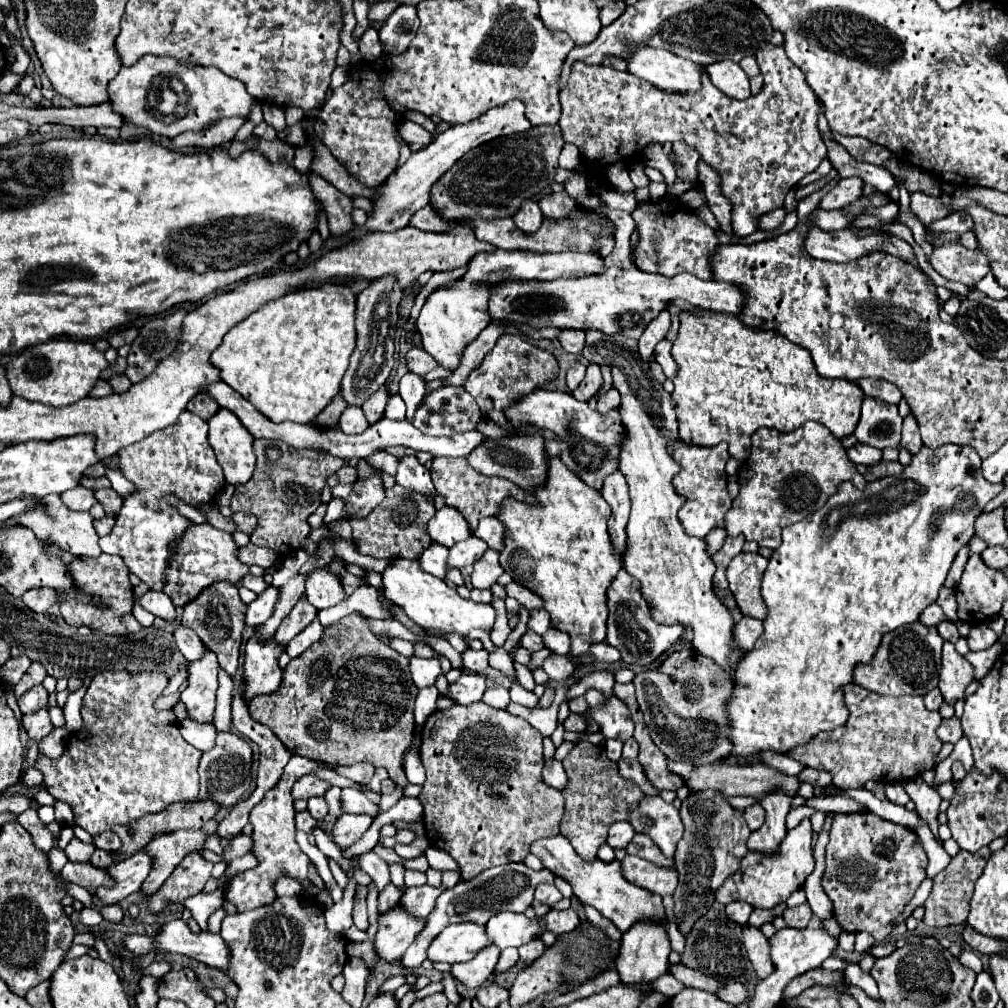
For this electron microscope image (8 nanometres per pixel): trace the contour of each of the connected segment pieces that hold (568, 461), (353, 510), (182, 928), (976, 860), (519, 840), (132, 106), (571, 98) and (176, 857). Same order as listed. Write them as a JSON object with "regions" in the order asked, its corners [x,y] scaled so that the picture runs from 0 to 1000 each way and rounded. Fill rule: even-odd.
{"regions":[[[[530,387],[522,393],[516,393],[510,401],[500,405],[500,411],[504,419],[512,425],[518,427],[524,421],[534,425],[534,427],[546,427],[552,431],[552,435],[540,438],[540,446],[546,454],[556,454],[575,476],[579,476],[585,484],[597,486],[597,474],[605,470],[605,466],[611,466],[613,462],[613,442],[617,442],[617,419],[613,405],[603,409],[603,411],[593,411],[583,403],[583,399],[573,399],[567,391],[562,389],[542,389],[542,387]],[[573,437],[587,440],[587,448],[583,450],[581,446],[573,446]]],[[[371,464],[371,468],[365,474],[355,474],[351,478],[347,492],[341,494],[341,510],[335,516],[363,514],[381,496],[379,470],[379,464]]],[[[171,913],[171,915],[165,915],[161,919],[161,923],[155,927],[155,929],[145,929],[145,927],[125,927],[121,931],[121,937],[125,938],[127,944],[131,944],[133,948],[145,948],[149,944],[161,944],[161,946],[181,946],[181,948],[188,948],[208,960],[216,960],[216,962],[222,962],[224,956],[228,956],[228,944],[224,942],[224,937],[220,935],[220,929],[218,927],[210,927],[210,925],[198,925],[198,927],[192,927],[187,917],[183,913]]],[[[974,841],[970,847],[958,847],[956,843],[942,853],[942,857],[927,869],[927,879],[917,895],[917,911],[915,915],[921,919],[944,919],[944,917],[958,917],[960,905],[962,905],[962,891],[966,885],[966,877],[972,871],[972,865],[976,863],[978,855],[982,851],[982,843]]],[[[480,696],[433,704],[419,722],[417,752],[423,762],[423,776],[415,788],[421,800],[423,831],[427,839],[442,843],[454,855],[460,873],[486,859],[520,855],[530,833],[554,827],[560,792],[558,786],[538,776],[538,730],[520,712],[486,702]]],[[[153,54],[139,58],[131,65],[121,65],[115,77],[109,79],[107,91],[109,91],[109,103],[113,105],[113,109],[117,109],[117,113],[121,113],[121,117],[125,117],[125,121],[147,127],[151,133],[165,137],[173,137],[187,129],[196,131],[204,123],[214,121],[218,117],[230,117],[230,115],[246,117],[246,111],[254,101],[254,97],[248,97],[248,93],[244,93],[244,85],[240,85],[240,81],[220,73],[216,67],[196,65],[169,56],[153,56]]],[[[762,44],[762,46],[754,48],[750,52],[750,60],[752,60],[754,71],[758,73],[758,87],[754,89],[754,93],[744,95],[740,99],[724,99],[722,95],[718,95],[712,87],[706,85],[706,81],[704,81],[704,77],[702,77],[702,73],[700,73],[698,67],[696,67],[696,87],[692,91],[675,91],[675,93],[671,91],[671,93],[667,93],[667,91],[657,91],[651,85],[647,85],[645,81],[635,79],[635,77],[631,77],[629,73],[623,73],[623,71],[615,71],[615,69],[609,69],[609,67],[603,67],[603,65],[583,65],[579,62],[569,62],[567,69],[565,69],[565,77],[563,77],[562,85],[556,89],[556,103],[558,103],[556,125],[558,125],[558,135],[560,135],[562,141],[573,145],[575,155],[579,155],[577,161],[581,165],[589,165],[589,167],[601,167],[601,165],[611,163],[611,161],[621,163],[621,161],[629,159],[631,155],[635,155],[639,151],[639,147],[645,145],[645,143],[661,143],[661,141],[669,143],[671,139],[679,139],[685,147],[688,147],[692,151],[692,155],[694,155],[696,161],[700,161],[704,167],[708,167],[712,171],[714,183],[716,183],[716,194],[720,194],[722,200],[726,202],[726,230],[730,234],[742,234],[742,232],[746,232],[746,230],[752,228],[752,216],[758,214],[758,212],[762,212],[762,210],[766,210],[766,208],[770,208],[770,206],[774,206],[778,202],[780,192],[790,185],[790,181],[794,177],[798,177],[800,173],[808,171],[813,165],[813,161],[819,157],[819,147],[815,145],[815,137],[813,137],[813,131],[812,131],[812,111],[813,111],[812,97],[804,89],[804,85],[802,85],[796,69],[786,63],[786,60],[780,56],[780,52],[778,52],[776,46]]],[[[175,823],[169,827],[155,827],[139,845],[151,851],[151,863],[141,877],[141,887],[153,887],[173,861],[188,845],[200,845],[206,829],[200,823]]]]}

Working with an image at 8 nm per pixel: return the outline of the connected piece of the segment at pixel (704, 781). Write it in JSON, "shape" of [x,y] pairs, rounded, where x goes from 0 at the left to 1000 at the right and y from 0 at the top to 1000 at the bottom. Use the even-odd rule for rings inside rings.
{"shape":[[[694,758],[683,770],[679,770],[679,780],[687,784],[710,784],[718,790],[746,790],[756,792],[766,786],[778,786],[780,790],[790,790],[794,782],[794,774],[790,770],[780,770],[760,758],[748,760],[722,760],[722,758]]]}

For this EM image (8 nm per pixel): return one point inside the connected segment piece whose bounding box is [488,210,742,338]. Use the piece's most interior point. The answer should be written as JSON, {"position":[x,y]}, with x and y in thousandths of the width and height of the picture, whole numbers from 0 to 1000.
{"position":[619,297]}

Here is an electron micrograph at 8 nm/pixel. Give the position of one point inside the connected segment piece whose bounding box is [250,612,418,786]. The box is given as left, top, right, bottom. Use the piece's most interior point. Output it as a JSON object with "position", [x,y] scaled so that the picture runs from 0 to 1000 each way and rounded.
{"position":[346,692]}

